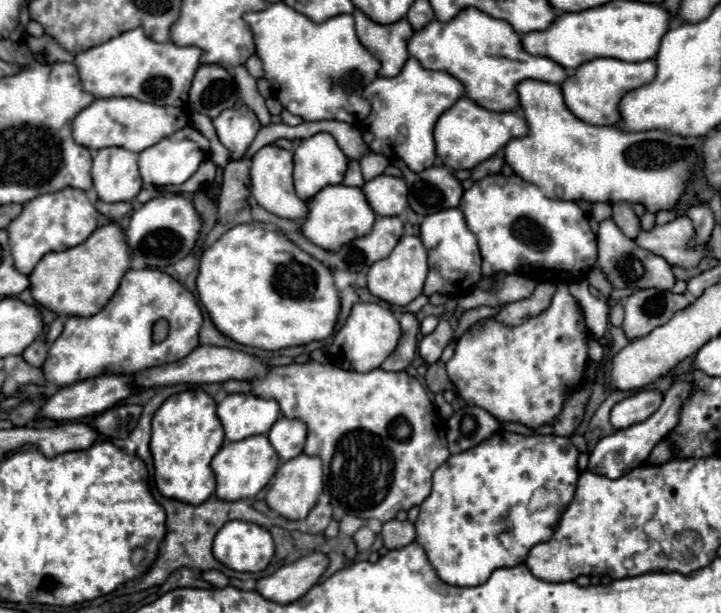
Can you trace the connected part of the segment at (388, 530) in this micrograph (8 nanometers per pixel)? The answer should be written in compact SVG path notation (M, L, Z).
M389 520L383 524L381 534L383 534L383 542L389 550L403 548L415 540L415 526L409 520L405 520L405 522Z

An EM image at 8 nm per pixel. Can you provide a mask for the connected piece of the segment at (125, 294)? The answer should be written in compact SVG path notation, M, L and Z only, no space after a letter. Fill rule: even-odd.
M151 268L127 270L115 296L107 302L107 306L101 312L97 312L95 316L89 316L89 318L71 316L65 320L63 334L51 344L47 360L43 364L45 380L63 388L63 386L71 386L71 384L81 382L81 380L89 380L93 376L129 374L129 372L141 372L145 368L177 362L177 360L185 358L193 348L197 348L197 344L199 344L197 334L201 328L201 322L203 322L203 314L195 302L195 296L187 288L183 288L175 278L171 278L165 272L151 270ZM159 318L167 318L171 328L169 328L167 338L163 342L155 344L151 334L153 334L153 324Z

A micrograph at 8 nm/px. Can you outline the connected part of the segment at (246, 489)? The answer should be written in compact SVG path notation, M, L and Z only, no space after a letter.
M249 436L239 442L225 442L221 450L211 460L211 470L215 472L217 490L215 496L219 500L251 500L257 492L269 484L279 464L279 456L269 444L267 436Z

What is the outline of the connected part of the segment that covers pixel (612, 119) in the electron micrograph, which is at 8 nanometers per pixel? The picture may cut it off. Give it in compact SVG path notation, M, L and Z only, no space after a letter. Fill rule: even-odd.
M597 58L581 64L581 68L575 68L573 74L561 82L561 90L567 108L579 120L595 126L615 126L621 122L621 114L617 106L623 94L643 84L649 84L655 78L655 72L657 72L655 60L623 62L617 58Z

